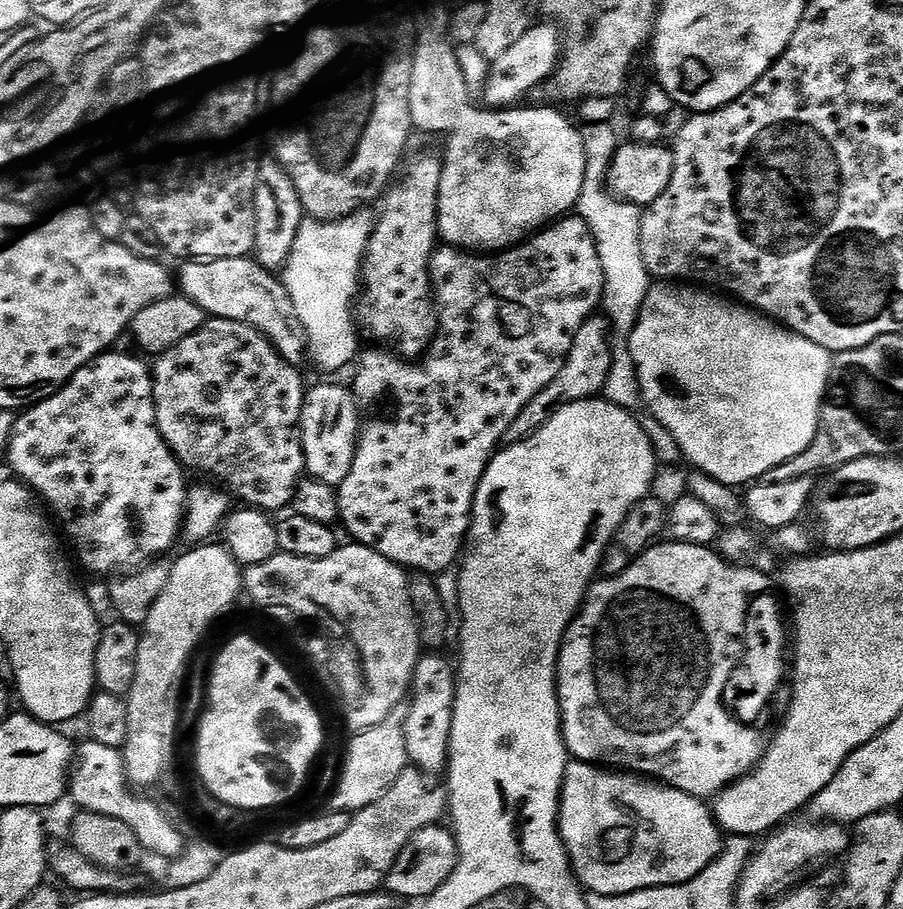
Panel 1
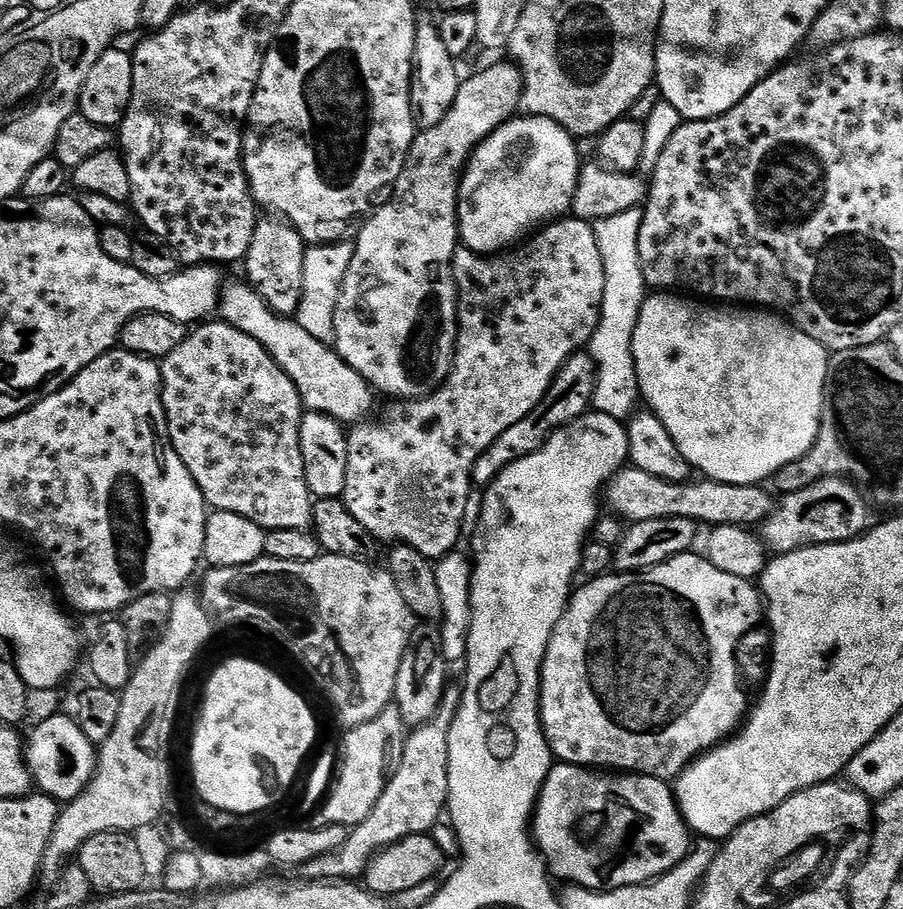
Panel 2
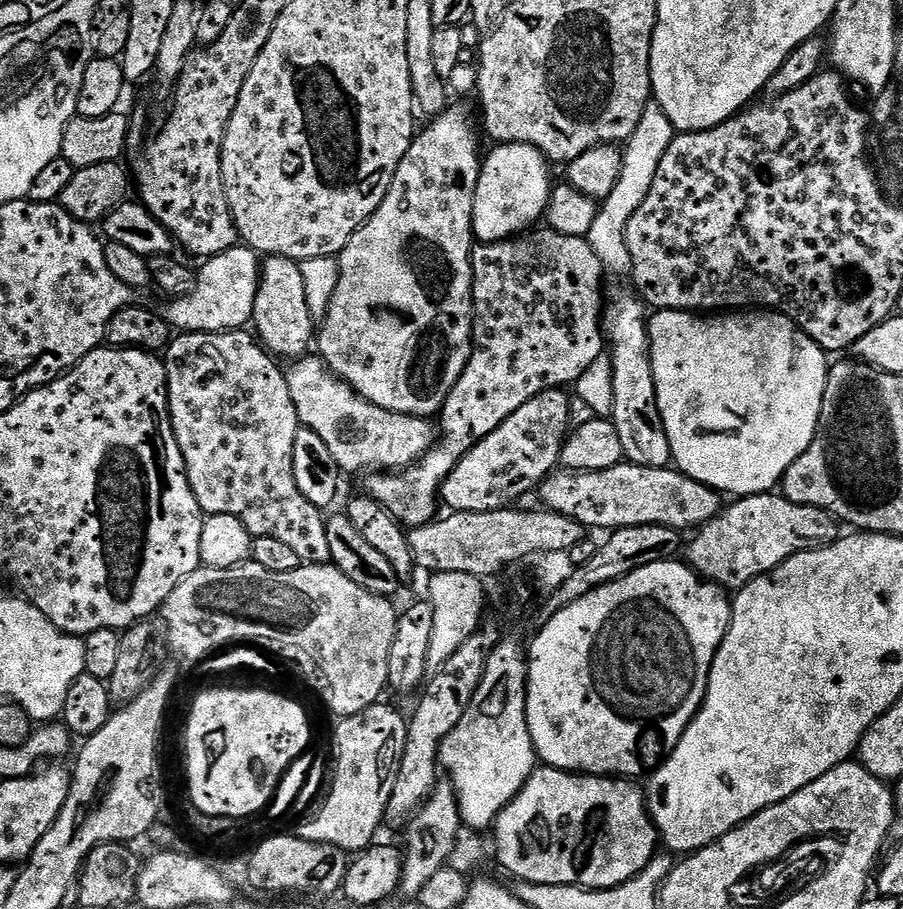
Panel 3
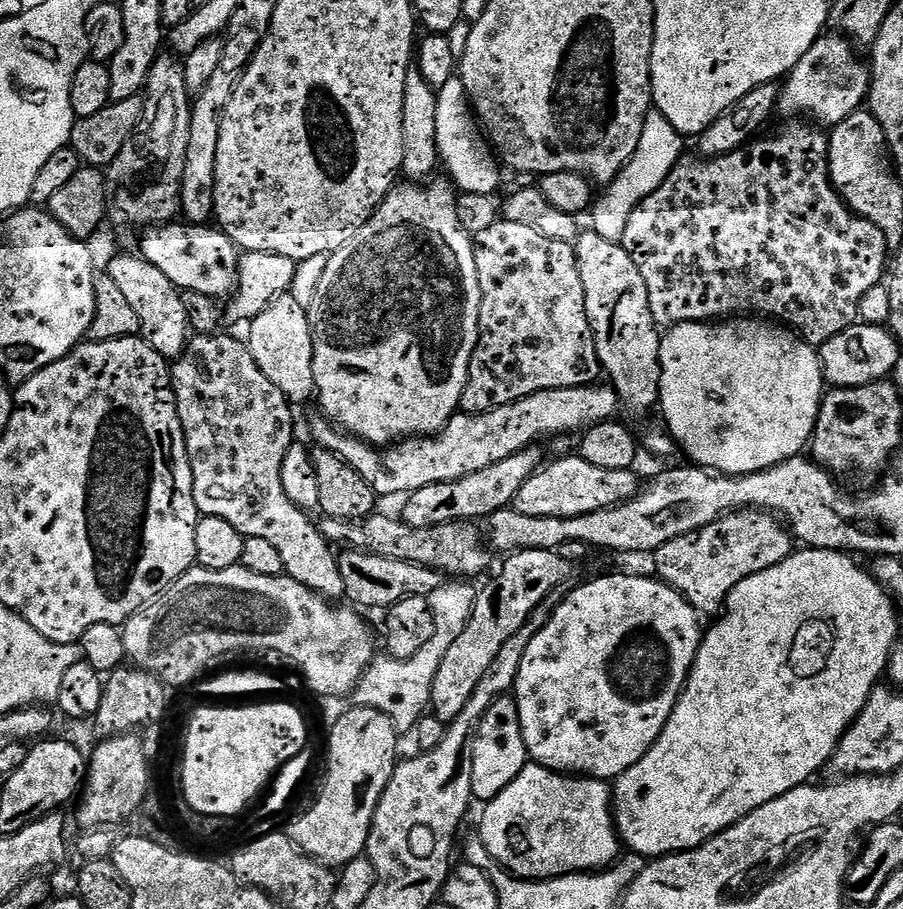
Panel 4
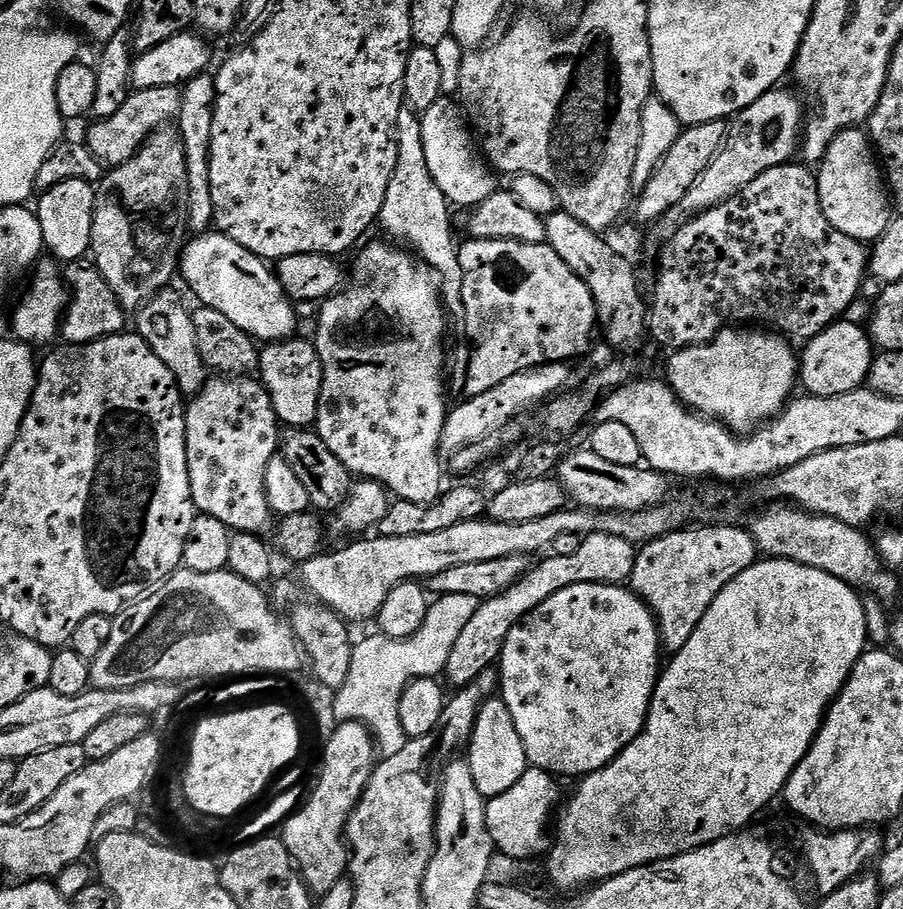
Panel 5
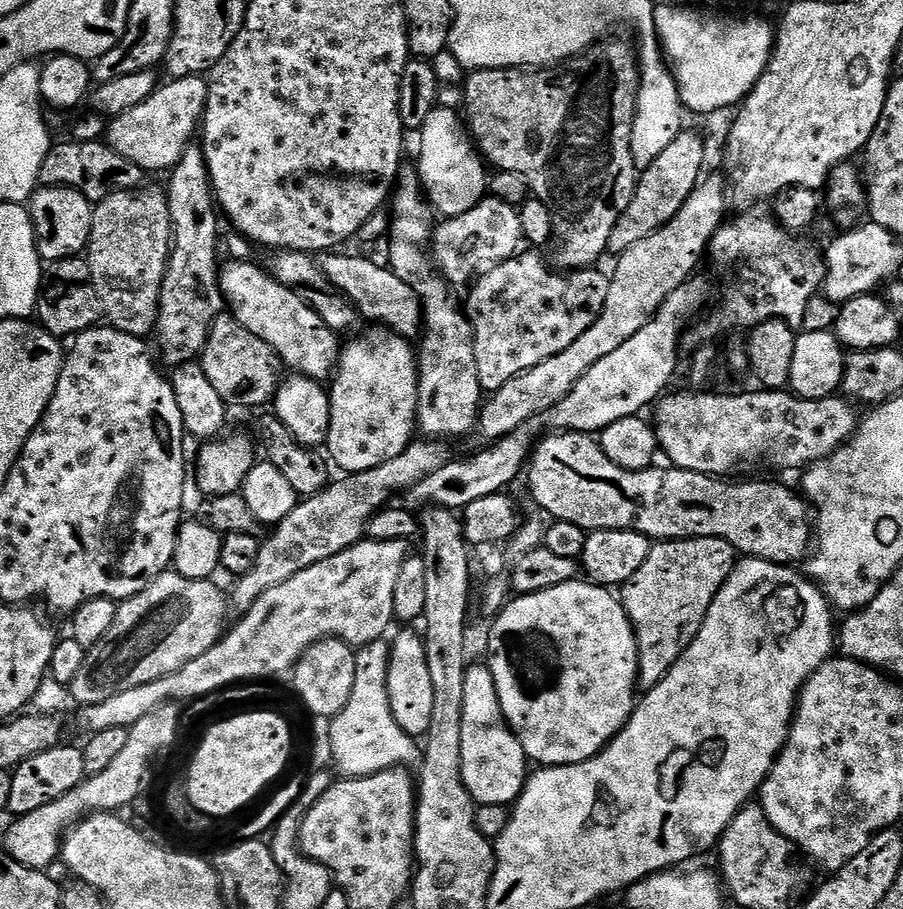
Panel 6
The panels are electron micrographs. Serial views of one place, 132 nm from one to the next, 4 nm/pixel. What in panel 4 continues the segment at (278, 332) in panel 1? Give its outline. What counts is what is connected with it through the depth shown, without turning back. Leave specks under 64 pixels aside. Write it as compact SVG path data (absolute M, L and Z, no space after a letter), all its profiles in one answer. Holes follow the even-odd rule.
M597 382L586 388L559 388L558 390L542 390L538 394L530 394L513 404L498 406L489 412L465 412L463 410L450 418L450 422L435 436L409 438L396 442L387 449L383 456L379 447L367 440L353 436L327 419L320 421L312 428L312 436L319 447L338 454L376 491L377 497L400 496L422 490L422 486L430 486L438 482L454 482L458 478L466 478L466 474L475 474L478 470L486 470L486 466L494 466L494 462L502 462L502 458L510 458L524 448L531 448L543 436L560 436L563 432L587 430L593 424L603 424L613 419L615 413L622 408L619 393L611 386Z

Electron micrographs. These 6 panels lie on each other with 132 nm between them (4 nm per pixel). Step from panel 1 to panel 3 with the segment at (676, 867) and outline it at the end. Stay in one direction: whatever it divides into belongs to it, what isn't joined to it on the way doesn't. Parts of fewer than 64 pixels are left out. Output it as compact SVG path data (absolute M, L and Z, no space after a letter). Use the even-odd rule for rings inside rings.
M547 766L537 767L532 773L532 777L524 783L522 790L513 800L507 804L500 812L494 825L496 832L496 856L500 859L500 864L512 876L517 876L517 881L525 884L545 884L546 886L562 886L570 884L578 888L589 890L603 890L605 888L617 888L619 884L624 884L627 880L633 880L658 854L658 833L656 825L652 823L652 816L648 813L648 801L646 792L639 783L628 778L613 778L611 776L589 776L587 774L577 774L575 772L564 772L560 768L550 768Z

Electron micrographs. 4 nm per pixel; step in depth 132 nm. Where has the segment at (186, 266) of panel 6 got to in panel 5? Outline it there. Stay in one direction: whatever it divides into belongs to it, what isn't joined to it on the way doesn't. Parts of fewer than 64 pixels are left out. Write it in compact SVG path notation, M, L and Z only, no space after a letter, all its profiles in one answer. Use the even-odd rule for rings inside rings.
M215 75L195 76L183 85L180 94L178 127L186 150L186 182L188 183L188 226L193 233L203 234L214 224L214 198L210 194L210 142L214 134L216 105Z

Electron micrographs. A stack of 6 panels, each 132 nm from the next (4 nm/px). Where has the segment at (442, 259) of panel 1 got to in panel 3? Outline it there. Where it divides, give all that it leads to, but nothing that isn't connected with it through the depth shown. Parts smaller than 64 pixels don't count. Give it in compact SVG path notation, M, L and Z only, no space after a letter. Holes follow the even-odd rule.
M529 230L513 239L500 240L497 244L477 243L473 247L472 353L468 359L467 366L462 370L462 374L454 386L454 390L450 390L443 408L438 413L438 432L440 437L425 456L416 461L415 464L411 464L409 468L394 472L381 471L379 474L372 474L367 477L367 480L369 479L368 489L366 489L367 495L371 499L376 500L399 524L405 525L409 529L422 527L424 524L429 524L437 519L436 504L438 508L438 505L441 503L440 488L446 482L450 472L454 470L454 466L458 466L460 459L478 441L486 438L486 434L490 434L498 426L502 426L502 422L506 422L506 418L510 418L510 414L514 414L514 410L518 410L518 406L526 406L526 402L530 402L530 398L542 394L548 388L564 388L565 386L575 385L576 380L582 378L582 374L586 374L586 370L590 370L590 366L594 366L596 359L599 356L605 355L606 341L602 327L602 300L600 304L600 295L604 292L604 276L606 277L604 261L598 258L598 254L594 254L594 250L588 244L585 237L567 236L566 234L558 234L551 230L543 230L544 232L536 231Z

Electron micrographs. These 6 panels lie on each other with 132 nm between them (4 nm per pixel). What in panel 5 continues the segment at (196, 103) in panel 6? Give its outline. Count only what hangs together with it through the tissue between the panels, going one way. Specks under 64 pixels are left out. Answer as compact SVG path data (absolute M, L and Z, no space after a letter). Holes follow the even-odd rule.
M157 86L154 90L135 90L110 117L93 119L88 128L88 149L101 164L109 169L124 164L158 129L171 125L180 115L181 89L174 86Z

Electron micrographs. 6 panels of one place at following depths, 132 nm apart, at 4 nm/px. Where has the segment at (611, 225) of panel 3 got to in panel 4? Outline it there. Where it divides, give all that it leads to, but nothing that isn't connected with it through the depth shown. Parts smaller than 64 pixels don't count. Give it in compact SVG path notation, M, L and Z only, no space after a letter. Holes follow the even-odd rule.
M650 111L646 114L646 122L642 126L642 138L638 138L638 150L634 150L632 157L628 159L628 164L613 178L611 184L603 189L604 197L595 201L591 209L592 216L591 231L602 234L602 238L623 241L626 234L626 222L630 222L630 214L641 204L647 196L654 194L662 182L674 170L674 166L685 155L685 137L681 136L674 126L664 115L658 111Z

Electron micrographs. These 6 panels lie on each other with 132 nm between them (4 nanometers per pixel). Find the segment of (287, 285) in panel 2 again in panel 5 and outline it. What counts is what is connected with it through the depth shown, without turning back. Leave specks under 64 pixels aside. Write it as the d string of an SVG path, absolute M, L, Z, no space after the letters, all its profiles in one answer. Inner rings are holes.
M289 338L269 343L261 351L258 365L259 379L272 395L276 416L281 425L292 430L308 430L315 425L324 381L322 362L316 353L315 343L311 339L300 339Z

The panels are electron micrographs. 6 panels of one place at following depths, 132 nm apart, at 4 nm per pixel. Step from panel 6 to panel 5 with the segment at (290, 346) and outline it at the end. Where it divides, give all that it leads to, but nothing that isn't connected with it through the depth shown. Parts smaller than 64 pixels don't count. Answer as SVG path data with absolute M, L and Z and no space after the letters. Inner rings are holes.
M209 230L203 234L193 235L185 243L178 272L181 277L184 275L189 290L200 299L199 303L203 307L213 308L226 314L226 318L230 318L230 322L234 322L234 326L238 326L238 330L242 330L257 342L275 342L297 335L298 312L293 301L289 300L284 293L279 275L273 269L271 272L268 268L271 267L259 256L246 250L246 246L238 246L238 242L234 242L234 238L224 235L219 230Z

